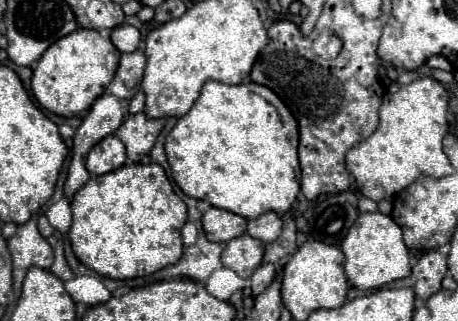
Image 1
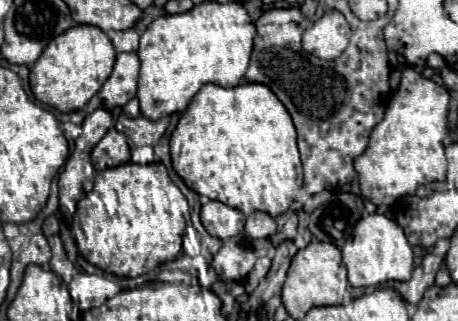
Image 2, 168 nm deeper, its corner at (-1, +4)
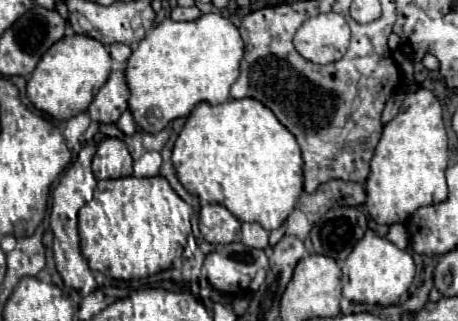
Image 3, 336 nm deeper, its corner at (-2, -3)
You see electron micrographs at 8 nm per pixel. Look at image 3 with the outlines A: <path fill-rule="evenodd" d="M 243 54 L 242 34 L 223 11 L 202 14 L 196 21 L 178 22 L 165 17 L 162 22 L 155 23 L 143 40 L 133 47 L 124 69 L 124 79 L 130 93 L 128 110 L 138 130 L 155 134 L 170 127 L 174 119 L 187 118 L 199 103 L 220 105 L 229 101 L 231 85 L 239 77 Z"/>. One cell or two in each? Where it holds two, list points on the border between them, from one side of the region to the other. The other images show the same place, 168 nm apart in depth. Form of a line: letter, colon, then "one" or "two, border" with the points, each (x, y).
A: one

